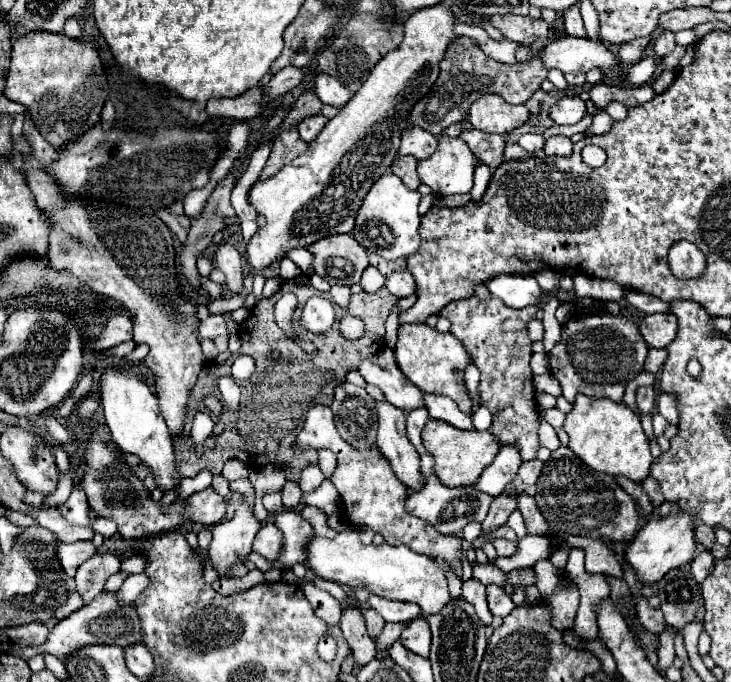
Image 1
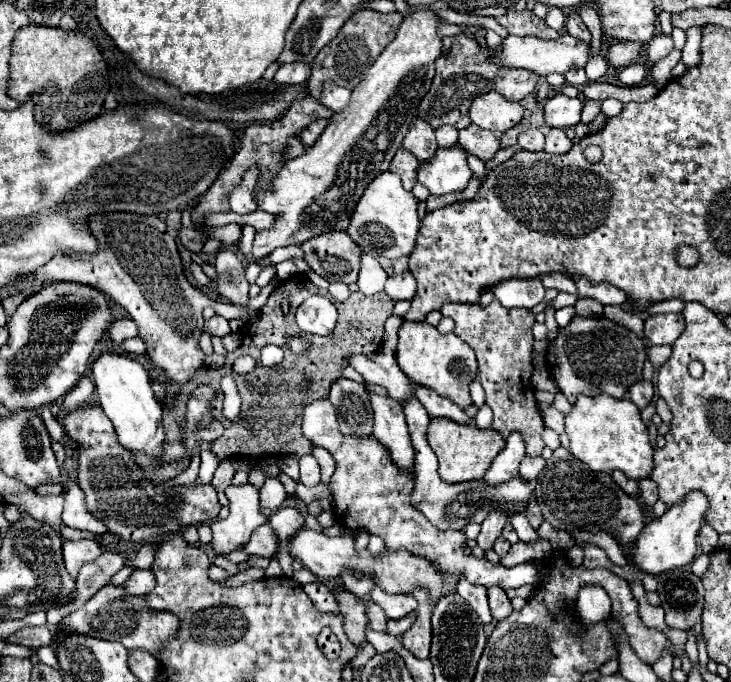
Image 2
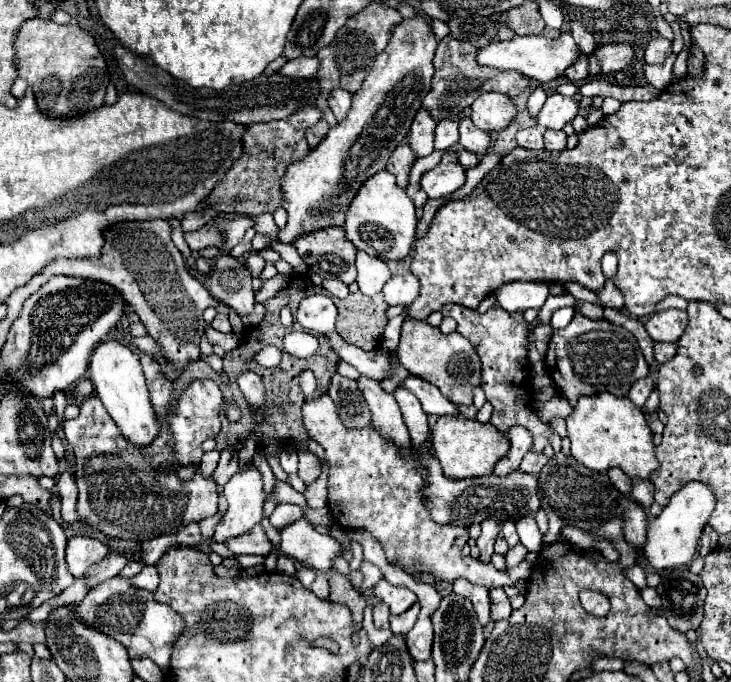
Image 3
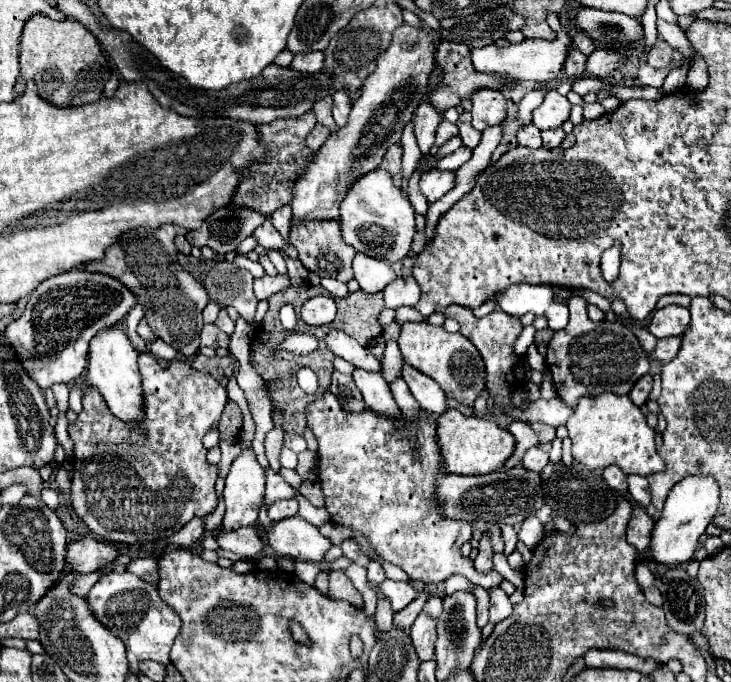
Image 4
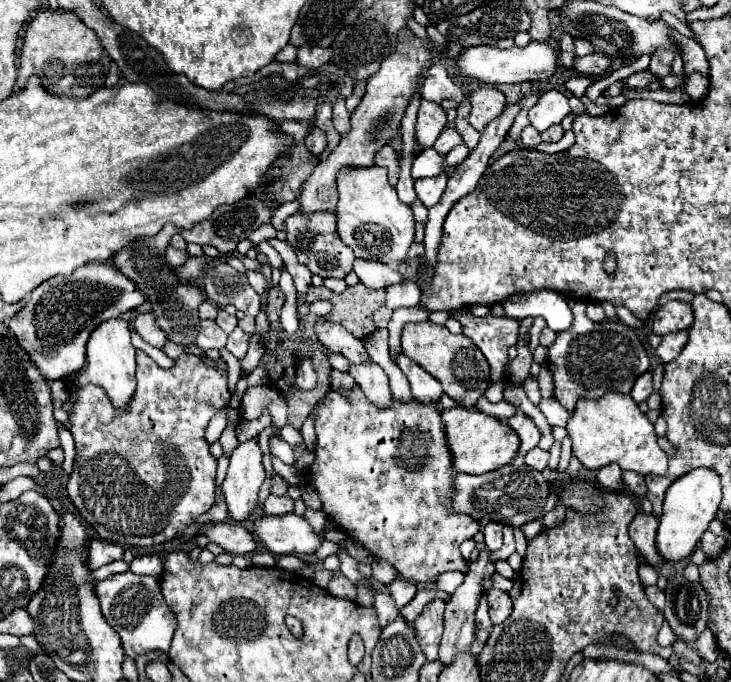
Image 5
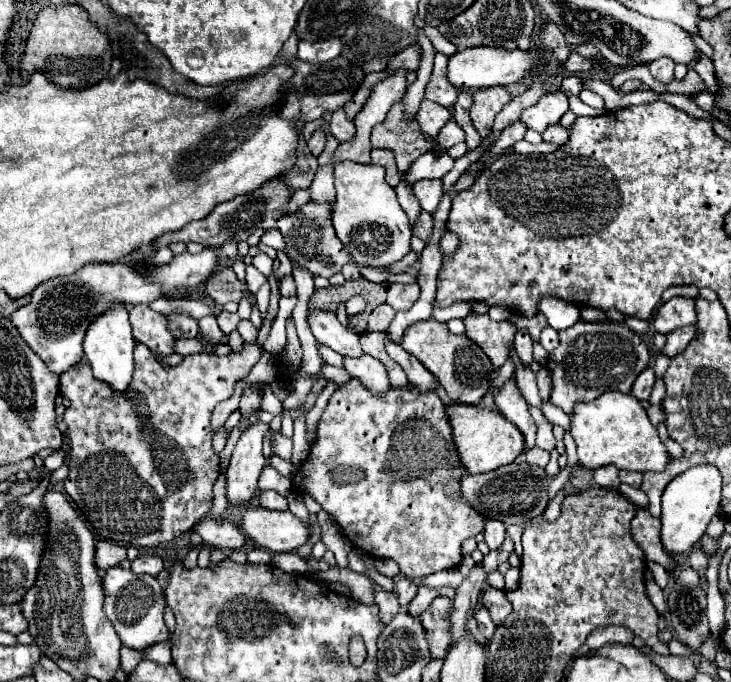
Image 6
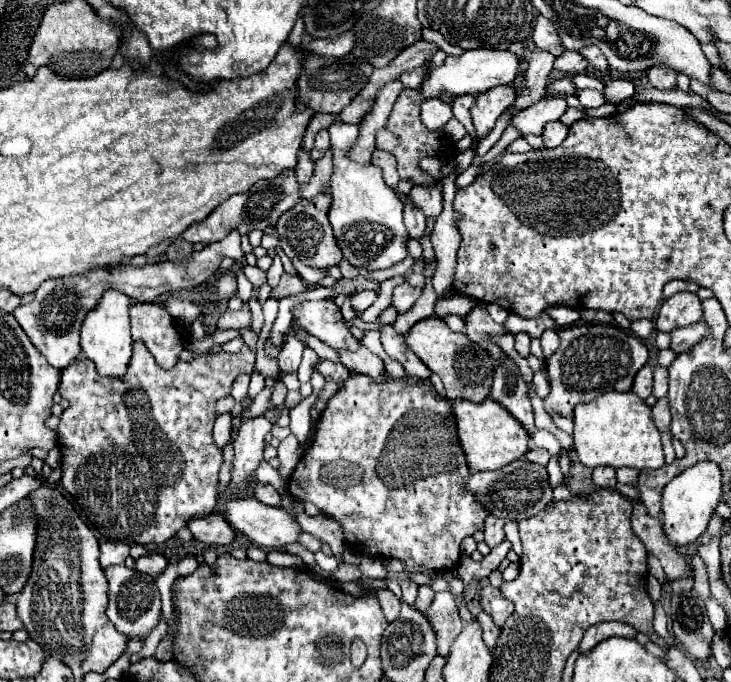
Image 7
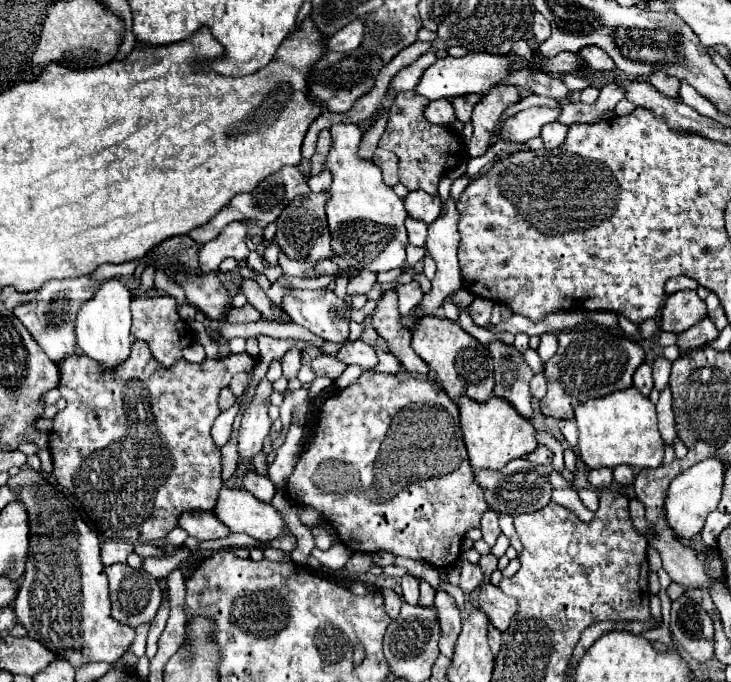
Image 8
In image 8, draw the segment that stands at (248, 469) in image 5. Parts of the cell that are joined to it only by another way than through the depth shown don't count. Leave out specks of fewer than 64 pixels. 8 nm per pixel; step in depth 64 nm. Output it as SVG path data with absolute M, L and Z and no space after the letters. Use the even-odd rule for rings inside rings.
M268 378L260 380L254 392L254 398L244 408L240 432L238 432L238 454L240 460L250 462L254 454L262 450L262 442L270 432L272 420L268 416L270 406L270 394L272 394L272 382Z

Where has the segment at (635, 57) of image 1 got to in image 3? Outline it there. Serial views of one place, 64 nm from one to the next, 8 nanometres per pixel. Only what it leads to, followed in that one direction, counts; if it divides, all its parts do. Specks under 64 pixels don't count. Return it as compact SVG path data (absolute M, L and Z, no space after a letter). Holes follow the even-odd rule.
M626 44L600 46L600 48L596 48L594 56L598 58L598 64L600 64L600 76L626 70L632 64L632 58L634 58L632 46L626 46Z

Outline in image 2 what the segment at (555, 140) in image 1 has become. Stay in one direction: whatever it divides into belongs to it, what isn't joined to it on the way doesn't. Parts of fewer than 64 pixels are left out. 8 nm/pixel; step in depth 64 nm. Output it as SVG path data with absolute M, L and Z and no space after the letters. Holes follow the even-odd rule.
M550 128L548 134L546 134L546 152L550 154L564 154L568 152L572 146L570 138L564 134L564 130L558 130L558 128Z

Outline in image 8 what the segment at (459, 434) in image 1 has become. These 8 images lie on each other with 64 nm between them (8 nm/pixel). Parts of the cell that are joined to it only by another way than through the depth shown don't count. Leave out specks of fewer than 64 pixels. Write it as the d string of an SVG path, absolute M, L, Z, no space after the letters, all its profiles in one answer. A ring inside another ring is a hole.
M468 396L458 400L460 408L460 424L464 432L464 444L468 450L468 458L474 470L480 468L490 468L490 470L500 470L504 468L510 460L522 458L524 454L530 454L536 446L536 428L532 420L524 420L512 404L504 404L498 396L492 396L488 402L472 402Z

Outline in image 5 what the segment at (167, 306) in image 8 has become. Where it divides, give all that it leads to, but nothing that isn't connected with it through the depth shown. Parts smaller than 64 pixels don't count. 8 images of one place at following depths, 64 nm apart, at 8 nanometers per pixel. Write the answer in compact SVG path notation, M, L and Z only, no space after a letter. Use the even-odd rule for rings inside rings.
M152 312L136 314L136 318L132 320L132 324L134 324L134 330L138 332L138 336L140 336L144 342L148 342L148 344L152 344L152 346L156 346L156 348L164 348L164 344L168 342L166 332L158 328L156 316L152 316Z

